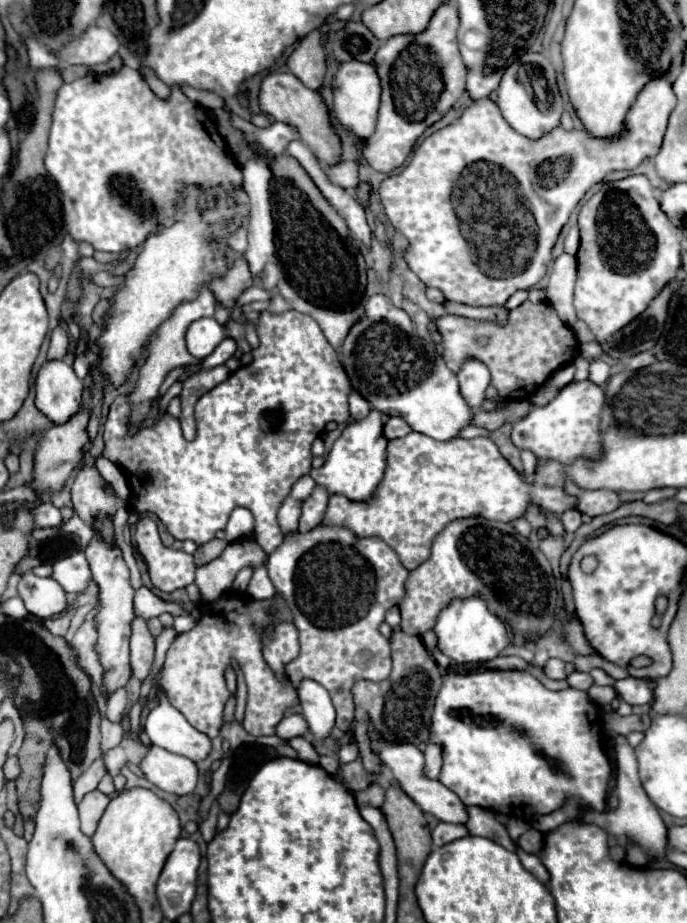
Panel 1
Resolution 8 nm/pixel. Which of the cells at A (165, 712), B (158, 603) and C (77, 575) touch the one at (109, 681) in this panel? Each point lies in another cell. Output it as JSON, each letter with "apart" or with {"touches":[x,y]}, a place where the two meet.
{"A":"apart","B":{"touches":[133,603]},"C":{"touches":[88,565]}}

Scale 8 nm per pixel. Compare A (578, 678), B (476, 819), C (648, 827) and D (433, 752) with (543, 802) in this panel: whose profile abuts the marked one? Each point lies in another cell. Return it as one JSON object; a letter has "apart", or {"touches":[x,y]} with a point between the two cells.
{"A":{"touches":[577,689]},"B":{"touches":[481,807]},"C":{"touches":[595,810]},"D":{"touches":[441,756]}}

